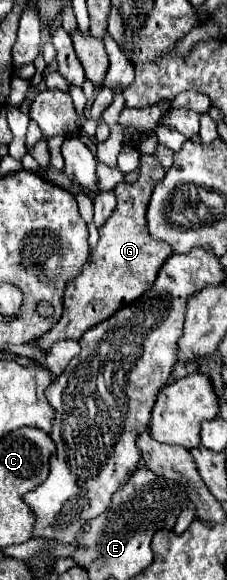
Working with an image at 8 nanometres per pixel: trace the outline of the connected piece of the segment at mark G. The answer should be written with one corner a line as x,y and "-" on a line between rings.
141,155
137,181
131,185
119,183
115,187
117,207
111,213
111,217
99,227
99,243
91,251
89,261
83,265
81,273
67,285
61,319
53,325
53,329
49,329
47,333
43,333
39,339
33,341
43,353
49,353
53,343
61,339
79,341
87,329
105,321
117,309
133,303
147,289
151,289
161,265
173,253
167,243
157,243
149,239
145,227
145,207
149,203
149,195
163,177
165,169
153,159
153,155

